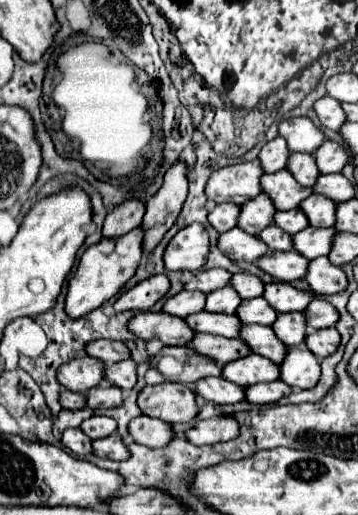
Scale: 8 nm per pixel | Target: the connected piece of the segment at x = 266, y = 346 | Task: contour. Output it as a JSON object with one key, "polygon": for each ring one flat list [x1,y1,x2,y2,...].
{"polygon":[[243,327,239,333,239,339,257,355,271,359,273,363,279,363,283,359,283,343,275,339,275,333,271,333,271,327]]}

